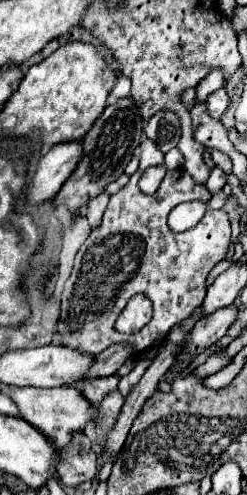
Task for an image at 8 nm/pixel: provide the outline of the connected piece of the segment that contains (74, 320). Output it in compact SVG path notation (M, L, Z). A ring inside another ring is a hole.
M145 140L145 142L141 142L141 156L139 158L141 158L141 162L139 162L137 172L131 176L131 180L125 188L121 188L117 194L111 196L101 224L91 230L89 238L79 248L79 252L75 256L73 272L71 272L69 280L65 282L65 288L63 288L63 294L61 294L61 316L59 316L59 324L57 324L57 340L61 344L69 346L69 348L79 350L79 352L101 354L107 346L111 346L115 342L133 344L137 352L145 352L151 346L163 344L171 326L175 326L183 318L187 318L203 302L205 292L207 292L207 288L205 288L207 272L219 260L225 258L227 244L231 242L231 224L229 224L229 218L227 218L225 210L207 210L205 216L201 218L201 222L195 228L185 230L181 234L171 232L169 226L167 226L169 212L177 204L187 202L187 200L209 202L211 192L207 190L205 184L195 182L191 178L191 174L187 174L187 170L177 168L177 170L169 170L165 174L165 178L163 178L163 182L161 182L161 186L155 194L143 194L139 190L139 178L143 176L143 172L147 168L163 164L163 152L159 150L159 146L155 146L155 142ZM135 294L145 294L153 302L153 318L145 326L145 332L121 334L121 332L115 330L115 320L119 318L121 310L125 308L125 304Z

